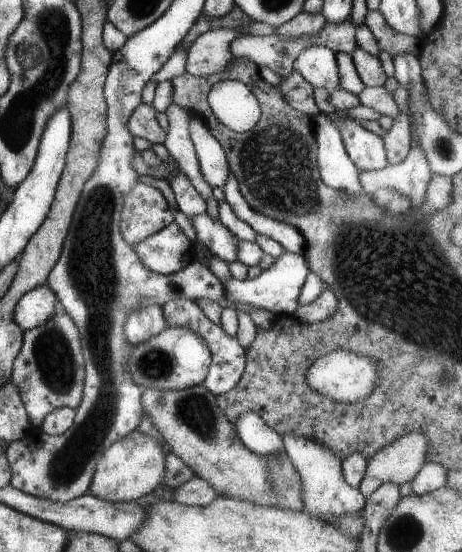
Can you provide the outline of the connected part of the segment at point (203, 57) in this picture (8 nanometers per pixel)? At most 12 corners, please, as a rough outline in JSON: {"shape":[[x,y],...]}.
{"shape":[[253,21],[199,34],[184,70],[217,74],[236,59],[229,44],[241,34],[269,36],[273,26]]}

